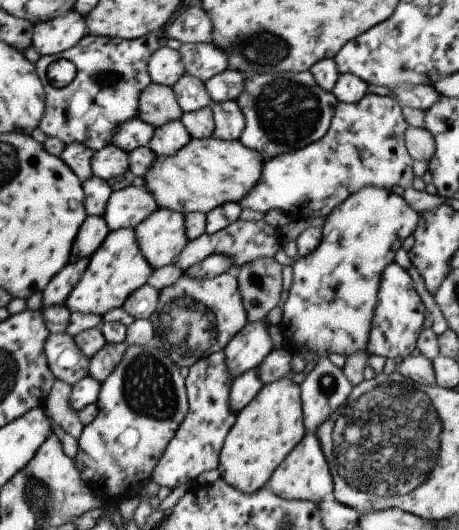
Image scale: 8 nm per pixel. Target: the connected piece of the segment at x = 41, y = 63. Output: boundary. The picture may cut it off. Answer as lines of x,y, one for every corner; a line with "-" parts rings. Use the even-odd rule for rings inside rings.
147,33
136,39
109,39
106,36
85,34
83,38
59,55
41,55
34,67
41,81
44,93
43,116
38,128
46,137
55,137
65,145
83,144
92,151
110,143
117,127
137,114
138,98
141,91
151,83
147,72
147,60
153,52
163,45
163,38
-
65,59
76,66
75,78
63,88
53,88
47,80
46,70
49,64
-
77,90
89,92
93,104
83,118
67,114
67,104

